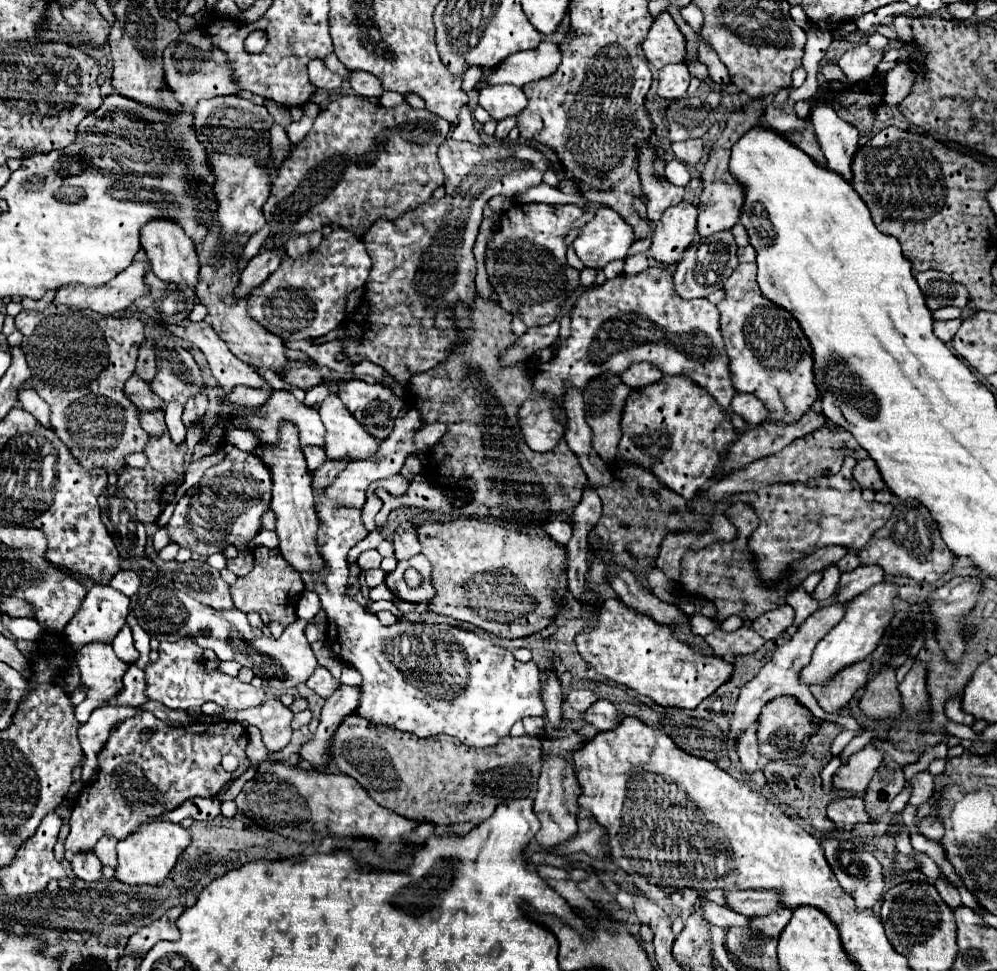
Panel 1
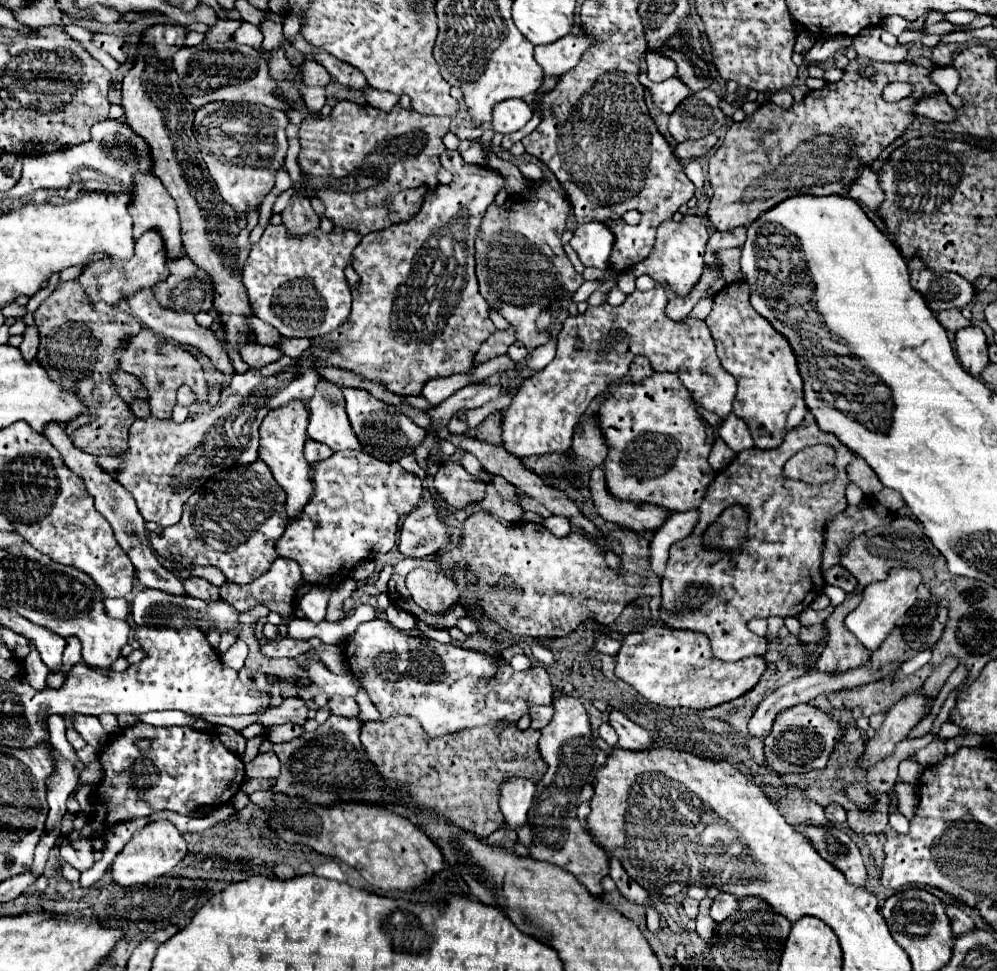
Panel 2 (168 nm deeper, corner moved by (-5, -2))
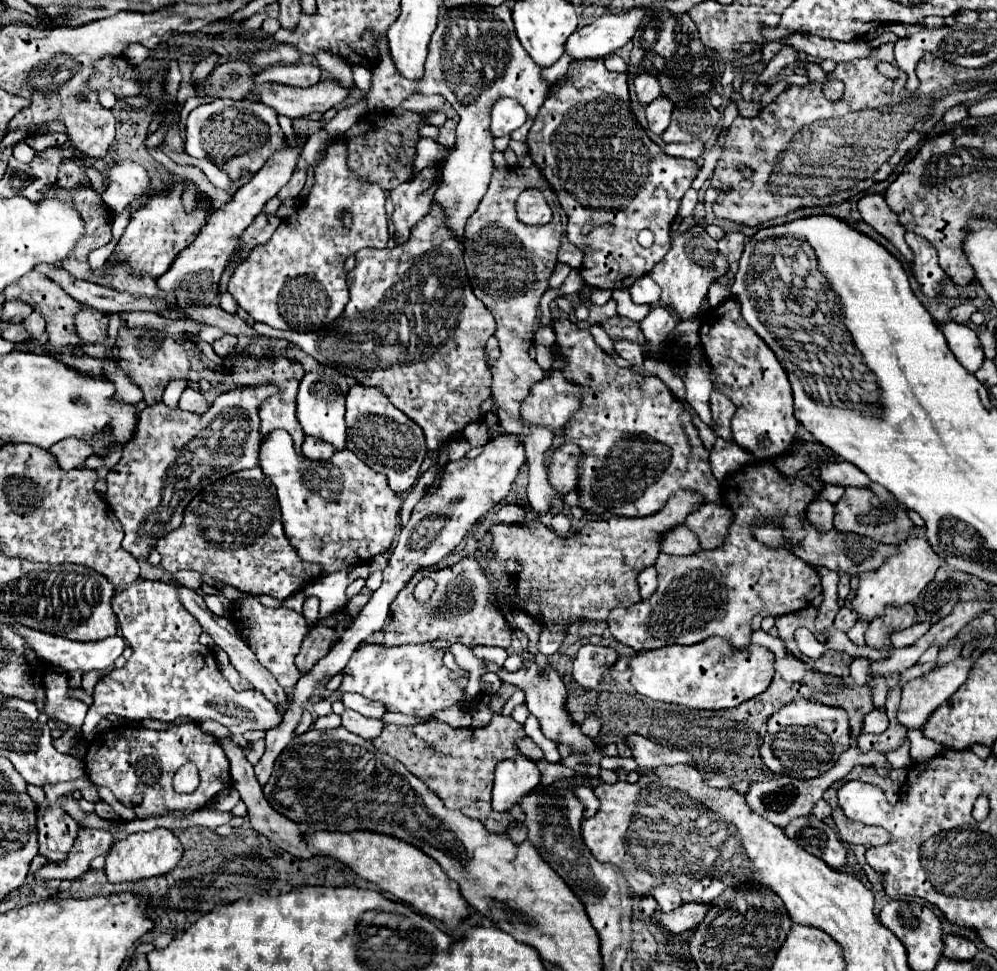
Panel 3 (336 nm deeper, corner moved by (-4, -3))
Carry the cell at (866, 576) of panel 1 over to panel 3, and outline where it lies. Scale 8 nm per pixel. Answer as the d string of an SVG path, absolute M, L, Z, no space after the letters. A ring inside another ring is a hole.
M841 607L835 621L833 621L835 629L839 629L839 631L849 631L855 623L857 623L857 613L849 607Z

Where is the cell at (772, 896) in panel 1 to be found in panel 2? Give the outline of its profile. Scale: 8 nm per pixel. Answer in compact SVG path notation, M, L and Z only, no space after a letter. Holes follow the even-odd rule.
M720 892L720 894L716 896L716 900L712 902L708 914L710 914L710 918L712 918L714 922L722 922L722 920L726 920L728 916L732 916L732 914L736 912L736 906L738 906L738 900L736 900L732 894Z

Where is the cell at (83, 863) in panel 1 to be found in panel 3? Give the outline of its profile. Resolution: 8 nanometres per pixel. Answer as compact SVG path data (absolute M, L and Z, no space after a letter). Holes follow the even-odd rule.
M39 803L39 853L51 863L65 861L77 839L79 823L59 805Z

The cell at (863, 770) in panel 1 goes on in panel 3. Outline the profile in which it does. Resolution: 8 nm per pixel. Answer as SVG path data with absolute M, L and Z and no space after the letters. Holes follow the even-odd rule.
M959 657L953 663L947 663L943 667L935 667L927 675L909 681L903 687L903 693L901 693L901 705L899 705L899 711L897 711L897 721L907 729L923 729L923 725L933 715L933 711L937 707L941 707L965 683L965 679L971 671L971 665L973 665L971 659L961 659Z

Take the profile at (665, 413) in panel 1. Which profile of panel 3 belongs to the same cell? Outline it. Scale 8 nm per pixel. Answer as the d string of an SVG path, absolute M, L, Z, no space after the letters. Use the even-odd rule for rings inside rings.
M565 315L553 321L553 329L557 335L557 343L561 345L561 353L569 359L563 373L573 381L583 385L583 405L579 413L571 417L571 425L565 429L565 441L577 443L583 451L579 461L581 481L579 481L579 497L581 507L593 515L621 515L621 517L647 517L665 507L669 497L677 491L691 491L703 497L705 503L713 503L719 499L719 481L711 473L709 461L695 461L693 447L685 433L685 427L679 419L683 411L683 403L673 397L669 387L655 375L639 375L631 369L619 367L593 339L587 329L577 327Z

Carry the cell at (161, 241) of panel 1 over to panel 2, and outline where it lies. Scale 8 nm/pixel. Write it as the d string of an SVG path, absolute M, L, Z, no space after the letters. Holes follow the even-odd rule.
M138 172L136 174L136 190L132 190L132 204L128 206L130 216L134 220L134 238L142 236L148 230L158 230L166 242L168 258L178 258L184 254L182 238L180 238L180 218L176 212L176 202L166 192L166 188L160 184L160 180L150 172Z

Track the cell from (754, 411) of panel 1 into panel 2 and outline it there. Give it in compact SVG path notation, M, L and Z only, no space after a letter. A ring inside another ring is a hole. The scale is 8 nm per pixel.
M732 414L722 420L722 424L718 426L718 434L728 444L728 448L732 448L736 454L742 452L744 448L754 448L754 440L748 432L748 426L744 424L744 420Z

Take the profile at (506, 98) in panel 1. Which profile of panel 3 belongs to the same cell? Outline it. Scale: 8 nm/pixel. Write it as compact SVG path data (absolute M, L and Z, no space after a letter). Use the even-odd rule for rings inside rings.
M499 99L493 105L491 111L491 133L495 137L511 135L515 129L519 129L527 121L525 109L515 101L515 99Z

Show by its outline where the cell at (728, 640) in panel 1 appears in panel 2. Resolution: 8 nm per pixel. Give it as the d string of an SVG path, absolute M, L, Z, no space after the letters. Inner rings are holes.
M814 422L804 424L800 428L794 428L786 434L784 442L774 450L758 450L750 448L740 452L734 462L744 462L744 492L738 496L728 494L728 468L718 472L716 480L712 482L708 494L702 500L700 506L700 522L694 528L694 532L672 544L670 558L662 576L662 602L660 610L670 612L660 616L660 626L668 626L672 630L694 630L704 632L710 642L714 654L724 662L736 662L746 656L764 656L767 652L768 642L765 637L752 634L748 630L748 620L752 618L770 618L770 616L798 616L802 610L810 606L810 602L822 594L824 590L824 576L820 574L820 552L824 548L824 528L826 524L840 514L848 502L844 496L844 488L850 482L846 476L846 466L854 460L854 454L848 452L846 446L840 448L840 442L836 436L822 432ZM812 444L828 444L836 450L836 478L832 482L824 482L820 486L806 484L800 480L788 480L784 476L784 464L790 460L796 452L800 452L806 446ZM732 504L740 504L748 514L748 528L746 528L746 542L740 544L734 550L718 550L718 548L706 548L704 546L704 534L710 524L714 524L720 516L720 512Z

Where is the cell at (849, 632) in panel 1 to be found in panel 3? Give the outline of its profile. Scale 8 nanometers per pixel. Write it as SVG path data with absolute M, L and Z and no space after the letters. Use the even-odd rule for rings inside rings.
M925 537L903 541L899 547L899 555L887 557L887 561L875 573L867 573L867 577L859 579L859 589L851 601L853 609L859 613L859 621L871 623L873 619L881 617L887 607L903 607L905 603L915 601L941 567L939 555L931 549Z

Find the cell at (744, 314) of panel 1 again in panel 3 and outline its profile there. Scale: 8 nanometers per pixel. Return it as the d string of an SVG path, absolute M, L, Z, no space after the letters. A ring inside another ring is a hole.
M729 297L719 307L709 309L701 319L699 333L705 355L719 375L715 379L717 389L737 407L731 419L733 439L757 459L771 459L779 453L787 453L799 425L793 415L791 383L769 345L765 345L765 341L745 323L741 303L735 297Z

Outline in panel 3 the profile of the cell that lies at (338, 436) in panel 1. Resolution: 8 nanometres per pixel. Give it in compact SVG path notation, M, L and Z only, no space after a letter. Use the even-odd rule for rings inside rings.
M327 369L323 373L307 373L301 379L299 393L297 393L297 419L303 427L305 435L321 439L333 445L337 451L345 449L347 435L345 435L345 395L347 389L353 385L349 377L337 373L335 369Z

